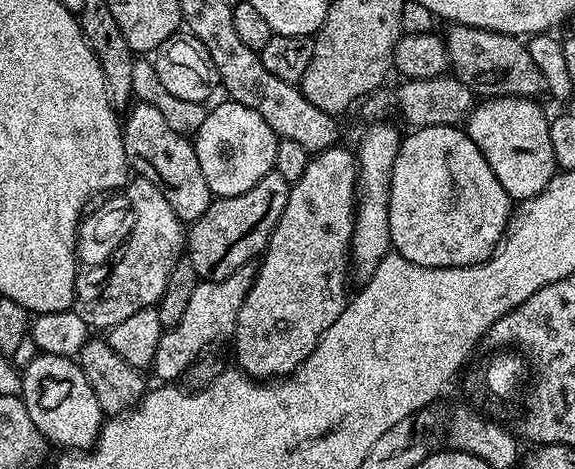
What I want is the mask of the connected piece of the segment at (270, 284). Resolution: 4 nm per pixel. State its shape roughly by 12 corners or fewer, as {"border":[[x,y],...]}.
{"border":[[313,153],[232,337],[293,374],[347,306],[358,162]]}

